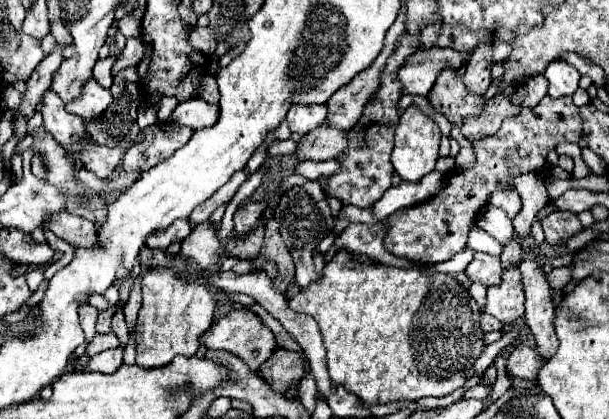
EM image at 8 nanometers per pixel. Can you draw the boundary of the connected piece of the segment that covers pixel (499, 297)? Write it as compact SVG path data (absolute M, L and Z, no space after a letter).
M511 266L503 270L501 284L487 288L485 312L501 320L503 324L511 324L511 320L523 316L523 300L525 294L521 292L521 274Z

